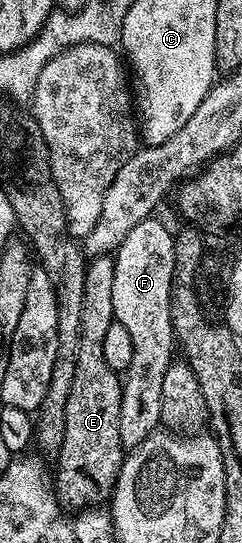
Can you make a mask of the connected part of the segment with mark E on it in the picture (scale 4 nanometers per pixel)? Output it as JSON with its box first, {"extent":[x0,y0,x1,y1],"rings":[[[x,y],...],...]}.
{"extent":[55,255,126,509],"rings":[[[97,255],[94,259],[90,258],[85,265],[85,280],[83,281],[83,317],[79,321],[79,361],[75,364],[75,381],[71,384],[71,394],[67,397],[67,429],[63,433],[63,445],[61,450],[56,452],[55,459],[57,459],[57,475],[55,471],[55,490],[57,492],[57,502],[61,504],[62,508],[70,509],[85,509],[90,505],[101,503],[110,498],[113,494],[113,487],[117,484],[117,474],[121,472],[121,462],[126,457],[126,448],[121,445],[121,438],[119,437],[119,405],[121,404],[121,385],[123,382],[122,376],[118,372],[111,369],[111,365],[107,365],[107,361],[103,361],[103,336],[107,334],[107,328],[115,321],[113,318],[113,306],[111,305],[111,284],[115,282],[115,269],[113,268],[114,256]]]}

